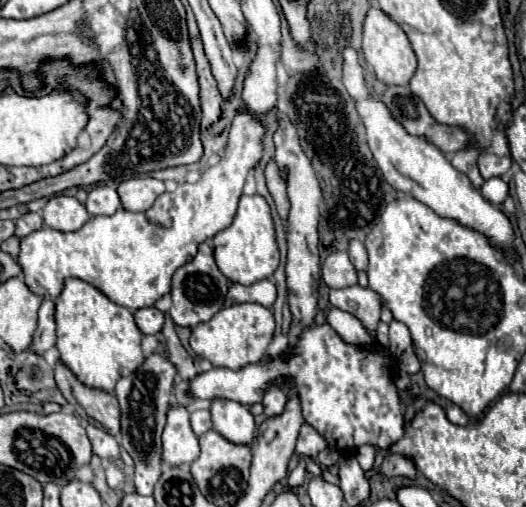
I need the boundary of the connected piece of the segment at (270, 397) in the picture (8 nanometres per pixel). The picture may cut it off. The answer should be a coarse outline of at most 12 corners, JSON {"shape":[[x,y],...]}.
{"shape":[[272,385],[264,395],[264,413],[282,415],[288,403],[286,391]]}

